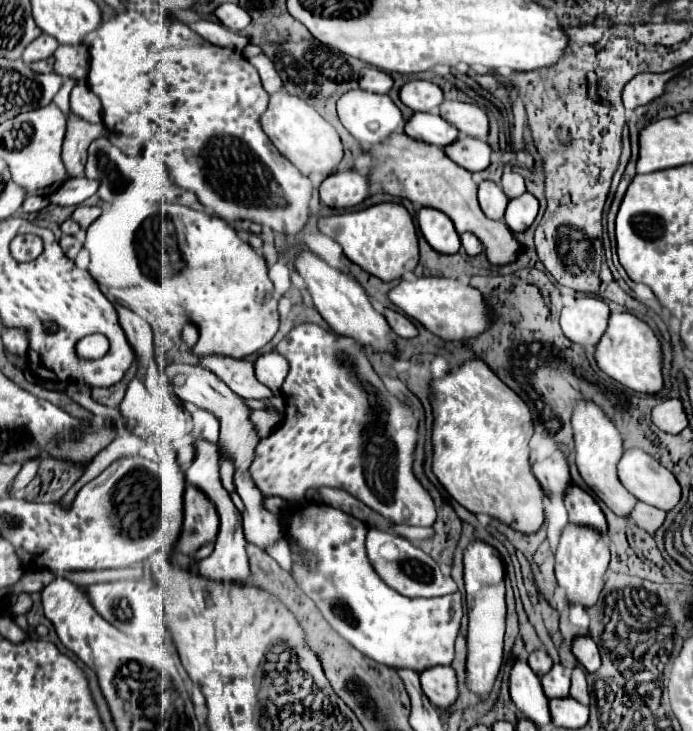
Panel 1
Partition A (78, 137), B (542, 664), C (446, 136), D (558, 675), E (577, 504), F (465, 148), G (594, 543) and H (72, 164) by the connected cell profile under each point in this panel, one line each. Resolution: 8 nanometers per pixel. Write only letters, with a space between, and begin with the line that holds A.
A H
B
C
D
E
F
G

